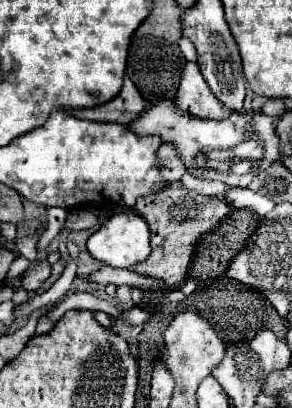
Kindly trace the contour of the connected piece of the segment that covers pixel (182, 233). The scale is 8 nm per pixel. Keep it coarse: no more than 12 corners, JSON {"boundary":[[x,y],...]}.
{"boundary":[[180,184],[140,196],[154,228],[150,258],[134,272],[178,286],[194,242],[230,206]]}

